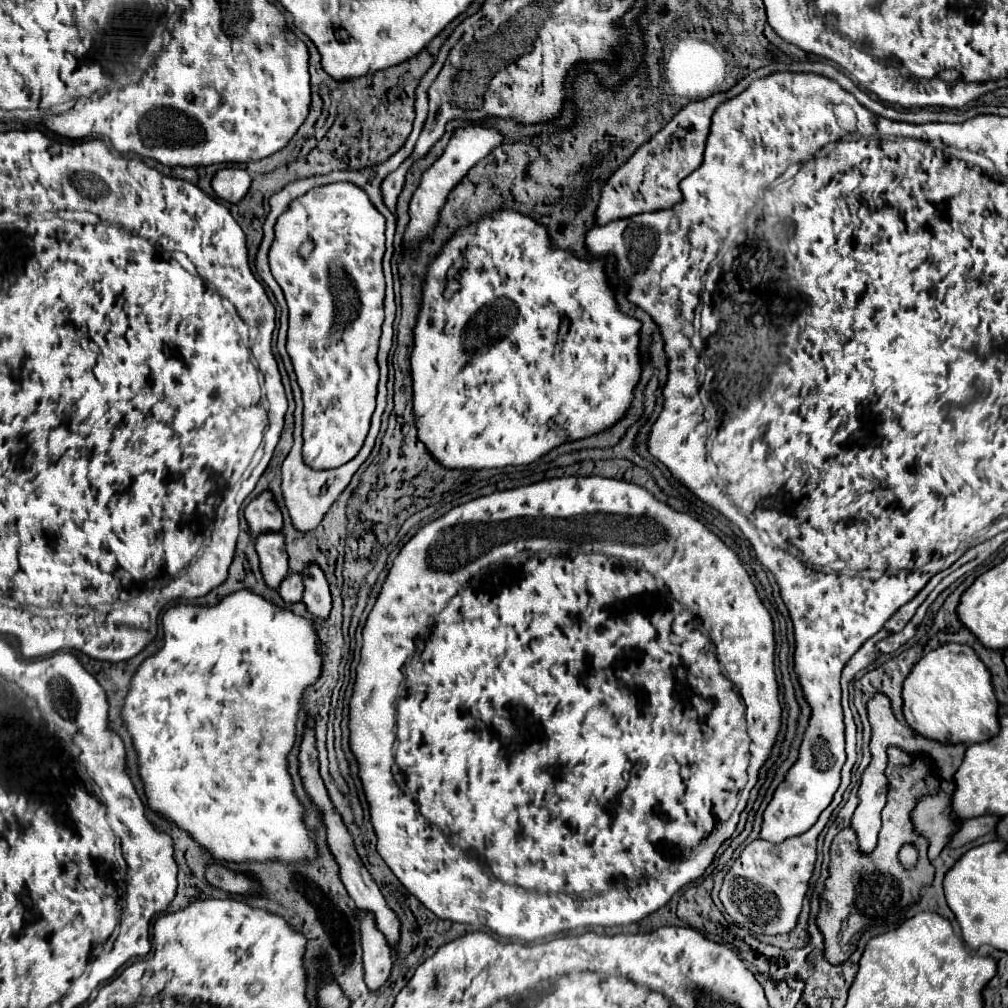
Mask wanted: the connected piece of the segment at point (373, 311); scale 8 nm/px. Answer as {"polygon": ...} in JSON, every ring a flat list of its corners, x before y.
{"polygon":[[335,182,327,186,311,188,307,194,295,198,291,206,277,218,275,224,275,240,269,250,269,268,277,284,281,286,287,306,289,306,289,334,287,334,287,352,293,364,293,370,297,374,297,382,301,388,303,398,303,462,313,470,331,470,339,468,351,458,357,456,361,450,371,414,375,410,375,396,377,396,377,382,379,382,379,366,377,366,377,346,381,336,381,324,383,324,383,296,385,296,385,278,381,270,381,260,385,252,385,218,377,212,377,208,371,204,369,196,351,182]]}

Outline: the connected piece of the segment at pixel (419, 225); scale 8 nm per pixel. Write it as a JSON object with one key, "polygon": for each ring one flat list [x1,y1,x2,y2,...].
{"polygon":[[465,126,455,130,447,150,443,152,443,156,423,174,421,184,417,186,411,202,409,202,409,216,411,222,405,230,403,236,403,244,405,246,413,246,415,242,421,242,423,238,427,238,427,234,431,234,435,222,439,220,439,210,443,206,443,202,447,200,447,194,459,184,459,180,467,174,467,170,471,166,475,166,479,160,483,160,483,156,487,156,497,144,503,142,503,136,495,130,495,128,483,128,483,126]]}

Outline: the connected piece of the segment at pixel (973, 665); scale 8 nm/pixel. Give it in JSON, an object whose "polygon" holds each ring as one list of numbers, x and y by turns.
{"polygon":[[943,644,925,654,903,684,903,714,907,724,943,744,975,744,999,734,999,702,993,692,991,672,965,644]]}

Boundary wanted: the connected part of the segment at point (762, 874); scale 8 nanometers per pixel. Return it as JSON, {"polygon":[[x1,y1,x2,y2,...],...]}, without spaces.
{"polygon":[[849,664,843,670,841,676,841,688,843,688,843,712,845,712,845,736,847,736,847,762,843,766,843,782,837,790,835,800,831,802,831,806,821,814,819,822,815,822,815,826,811,826,811,830,807,830,801,836,789,838,787,842,781,844,773,844,767,840,755,840,751,842,741,858,737,858,731,866,731,870,727,872,723,886,721,886,721,902,727,910,727,914,733,918,735,924,739,924,741,928,747,928,755,934,767,934,767,936,777,936,777,934,789,934,795,924,797,918,801,914,803,908,803,898,809,890,809,880,813,876,813,868,815,868,815,858,817,858,817,838,821,834,821,830,825,828,831,812,837,808,837,804,841,802,841,796,845,792,845,788,851,782,851,768,857,760,857,752,855,752,855,734,857,734,857,726,853,722,849,704,847,704,847,682,853,680,853,676,857,674,857,668,851,668,855,664]]}

